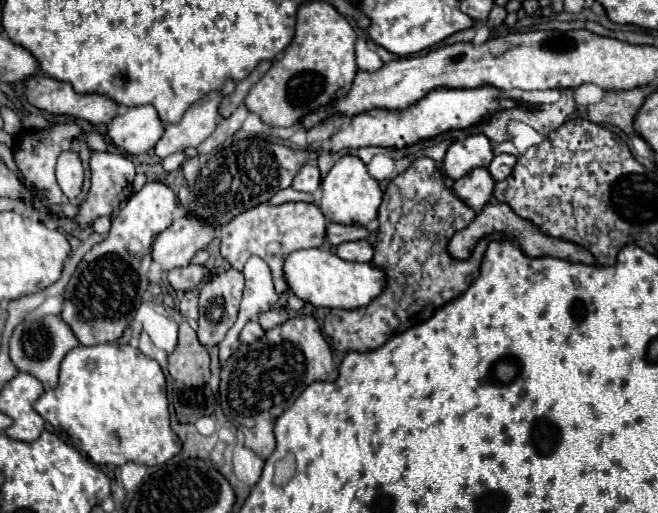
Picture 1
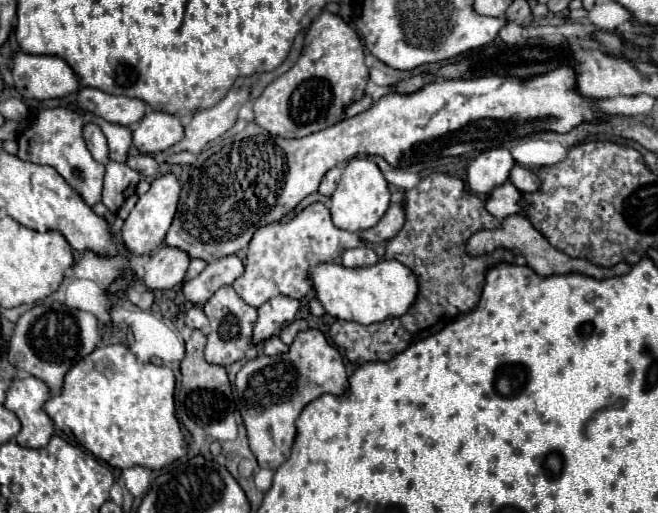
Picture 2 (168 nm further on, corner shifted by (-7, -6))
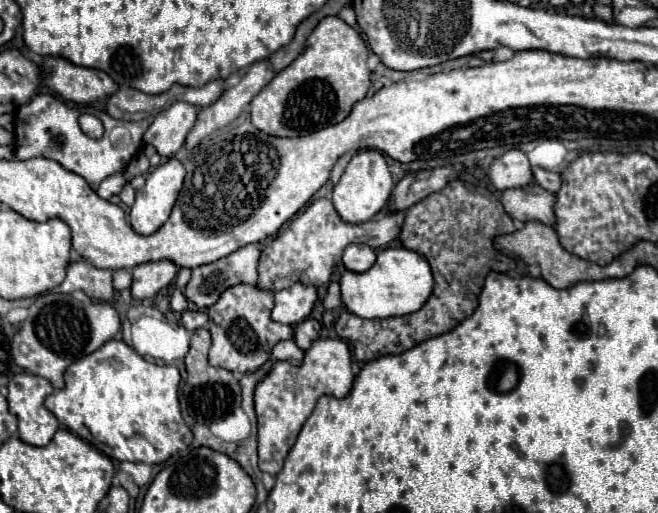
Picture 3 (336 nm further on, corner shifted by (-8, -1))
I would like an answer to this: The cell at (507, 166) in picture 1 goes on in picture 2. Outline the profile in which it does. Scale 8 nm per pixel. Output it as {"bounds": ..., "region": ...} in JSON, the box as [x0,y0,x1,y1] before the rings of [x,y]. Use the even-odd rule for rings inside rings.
{"bounds":[509,165,539,193],"region":[[[515,165],[515,167],[513,167],[513,171],[511,171],[511,175],[509,175],[509,181],[511,181],[519,191],[523,191],[523,193],[531,193],[531,191],[537,191],[537,189],[539,189],[539,179],[537,179],[537,175],[535,175],[531,169],[523,167],[523,165]]]}

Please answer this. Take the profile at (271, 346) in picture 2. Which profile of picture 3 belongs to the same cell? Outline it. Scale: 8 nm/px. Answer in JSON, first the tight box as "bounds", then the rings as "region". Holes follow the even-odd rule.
{"bounds":[272,340,304,366],"region":[[[284,340],[284,342],[278,342],[274,346],[272,356],[276,360],[284,360],[284,362],[290,362],[294,366],[300,366],[304,360],[304,350],[300,350],[294,340]]]}

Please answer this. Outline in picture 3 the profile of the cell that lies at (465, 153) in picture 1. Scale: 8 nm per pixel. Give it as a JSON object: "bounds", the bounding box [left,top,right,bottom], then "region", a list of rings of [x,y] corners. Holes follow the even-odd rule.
{"bounds":[488,150,532,190],"region":[[[508,150],[488,166],[488,174],[496,190],[526,188],[532,182],[532,166],[524,152]]]}

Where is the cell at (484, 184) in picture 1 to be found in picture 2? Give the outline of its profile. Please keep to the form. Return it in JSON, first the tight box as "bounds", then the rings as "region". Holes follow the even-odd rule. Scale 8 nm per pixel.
{"bounds":[485,181,521,219],"region":[[[507,181],[507,183],[495,187],[485,197],[485,209],[497,219],[505,219],[509,215],[519,213],[519,205],[517,205],[519,197],[521,197],[521,191],[513,183]]]}

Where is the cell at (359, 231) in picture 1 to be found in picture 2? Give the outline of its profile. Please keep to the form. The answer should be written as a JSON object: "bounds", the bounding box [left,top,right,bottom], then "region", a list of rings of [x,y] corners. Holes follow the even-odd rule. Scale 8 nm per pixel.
{"bounds":[361,201,405,245],"region":[[[397,201],[389,207],[389,211],[385,213],[385,217],[371,229],[361,233],[361,241],[365,245],[375,245],[375,243],[383,243],[389,241],[403,225],[405,215],[403,215],[403,201]]]}

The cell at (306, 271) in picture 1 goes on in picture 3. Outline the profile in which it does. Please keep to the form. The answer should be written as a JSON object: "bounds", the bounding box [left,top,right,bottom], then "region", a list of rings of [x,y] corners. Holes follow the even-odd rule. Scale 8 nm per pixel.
{"bounds":[340,248,434,318],"region":[[[384,248],[378,252],[374,266],[366,272],[346,270],[340,276],[344,306],[360,318],[392,318],[418,312],[432,294],[434,278],[426,256],[408,248]]]}

